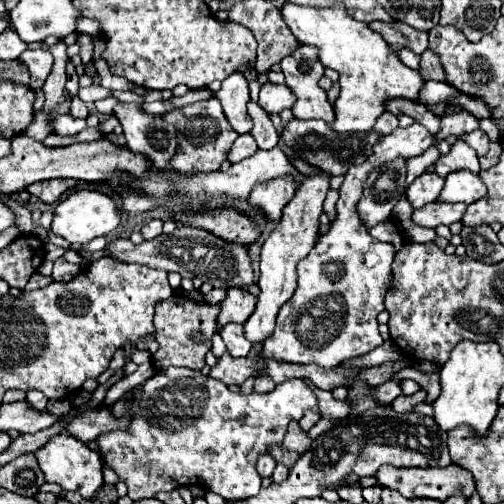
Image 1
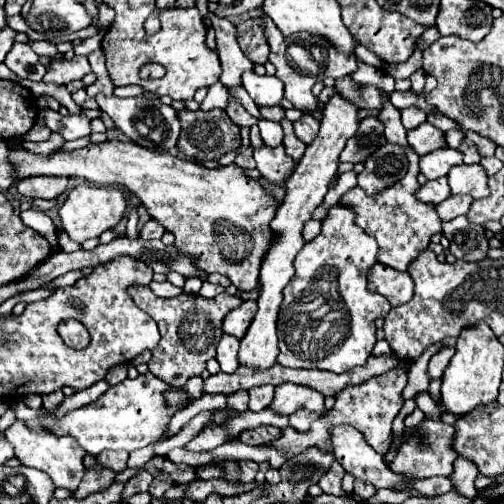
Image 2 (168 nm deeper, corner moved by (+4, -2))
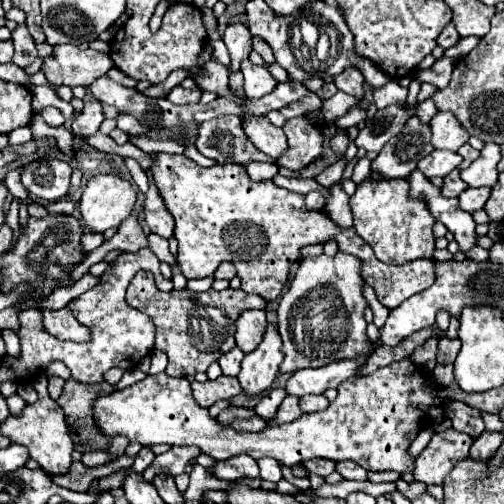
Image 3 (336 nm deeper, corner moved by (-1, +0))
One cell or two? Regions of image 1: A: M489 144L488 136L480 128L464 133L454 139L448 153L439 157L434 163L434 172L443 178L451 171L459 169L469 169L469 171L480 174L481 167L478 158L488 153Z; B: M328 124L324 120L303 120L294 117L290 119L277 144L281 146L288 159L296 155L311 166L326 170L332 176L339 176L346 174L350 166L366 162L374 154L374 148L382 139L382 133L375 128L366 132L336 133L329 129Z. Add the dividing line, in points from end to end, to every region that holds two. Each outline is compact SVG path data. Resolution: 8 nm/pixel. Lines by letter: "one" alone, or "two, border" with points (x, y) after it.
A: two, border (458, 138), (463, 140), (478, 157)
B: one

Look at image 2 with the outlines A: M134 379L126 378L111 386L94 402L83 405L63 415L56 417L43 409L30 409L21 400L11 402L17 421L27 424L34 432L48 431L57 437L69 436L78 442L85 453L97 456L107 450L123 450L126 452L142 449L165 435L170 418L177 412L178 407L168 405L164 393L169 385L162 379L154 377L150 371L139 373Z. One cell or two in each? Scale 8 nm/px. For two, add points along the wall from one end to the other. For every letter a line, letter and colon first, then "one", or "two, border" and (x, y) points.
A: one

